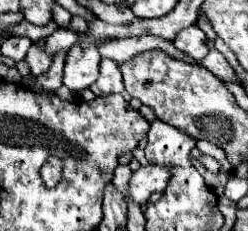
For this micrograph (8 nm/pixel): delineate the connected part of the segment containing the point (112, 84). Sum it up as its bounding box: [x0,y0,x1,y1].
[90,59,132,101]

